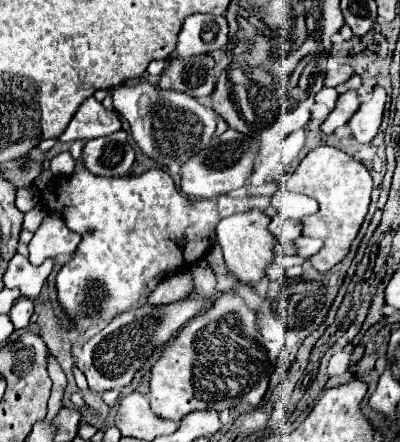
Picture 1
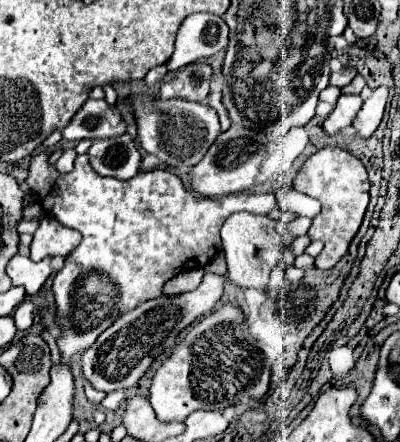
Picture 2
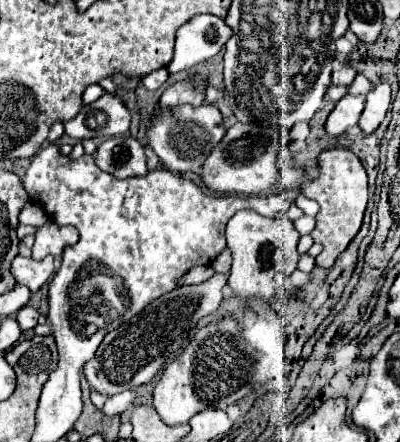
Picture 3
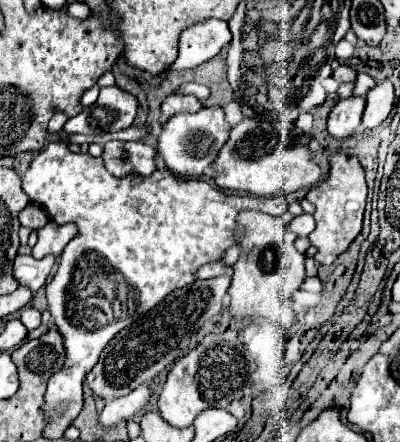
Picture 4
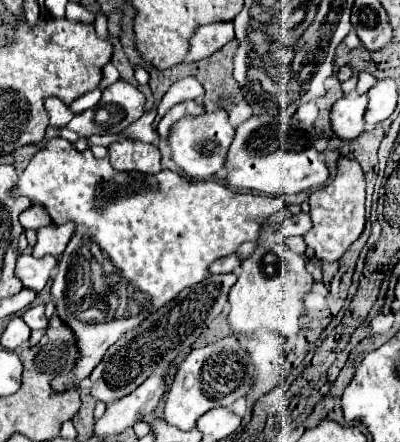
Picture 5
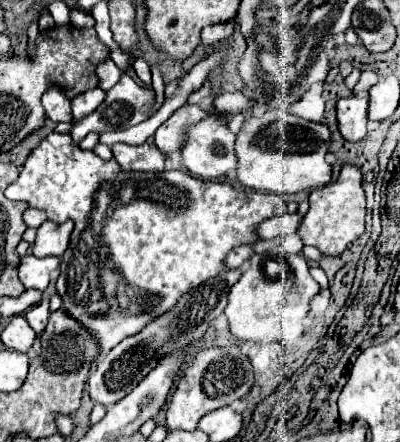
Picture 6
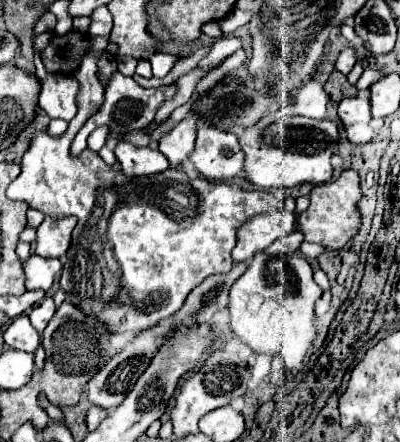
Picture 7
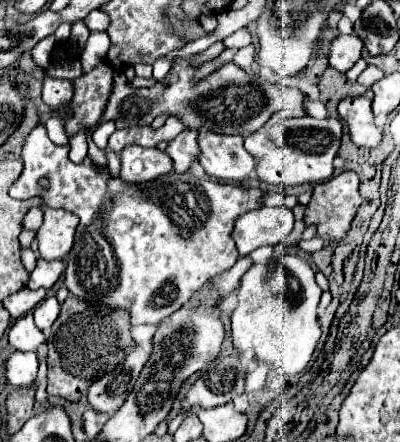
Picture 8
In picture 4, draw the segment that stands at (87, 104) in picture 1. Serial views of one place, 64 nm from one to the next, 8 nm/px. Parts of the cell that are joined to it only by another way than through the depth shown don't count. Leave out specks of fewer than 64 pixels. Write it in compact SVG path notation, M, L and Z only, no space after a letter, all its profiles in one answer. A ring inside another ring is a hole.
M118 86L100 88L100 96L92 106L82 108L82 112L64 124L68 134L100 136L108 132L126 130L136 118L136 98Z

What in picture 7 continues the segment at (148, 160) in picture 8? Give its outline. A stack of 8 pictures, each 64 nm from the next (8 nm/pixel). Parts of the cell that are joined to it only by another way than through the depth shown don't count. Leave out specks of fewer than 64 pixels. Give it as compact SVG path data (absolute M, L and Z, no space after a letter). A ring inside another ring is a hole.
M118 142L114 148L114 154L126 176L158 174L170 166L170 162L162 156L162 152L156 148L150 148L150 146L140 148L130 142Z

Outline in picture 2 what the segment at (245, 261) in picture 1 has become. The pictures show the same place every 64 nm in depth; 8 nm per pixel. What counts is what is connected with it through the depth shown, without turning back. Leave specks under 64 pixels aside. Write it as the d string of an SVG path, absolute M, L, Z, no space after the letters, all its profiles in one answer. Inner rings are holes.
M238 212L226 218L222 230L222 252L226 256L226 266L228 266L228 276L234 284L244 286L244 288L258 288L266 290L268 280L270 280L270 270L280 264L280 262L290 262L294 256L288 254L288 242L290 238L284 232L276 230L276 222L268 216L260 214L248 214L248 212Z

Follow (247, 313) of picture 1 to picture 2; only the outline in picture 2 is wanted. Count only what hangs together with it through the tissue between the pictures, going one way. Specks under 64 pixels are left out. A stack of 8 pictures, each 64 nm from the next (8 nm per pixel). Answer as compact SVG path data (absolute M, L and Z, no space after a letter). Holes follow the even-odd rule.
M228 302L216 308L212 314L204 316L198 324L190 326L184 340L172 350L168 360L154 372L152 386L150 386L150 404L162 422L184 422L188 414L194 410L224 410L226 406L240 404L242 398L248 400L262 400L270 384L270 370L266 368L266 356L258 350L256 340L250 336L248 320L242 310Z

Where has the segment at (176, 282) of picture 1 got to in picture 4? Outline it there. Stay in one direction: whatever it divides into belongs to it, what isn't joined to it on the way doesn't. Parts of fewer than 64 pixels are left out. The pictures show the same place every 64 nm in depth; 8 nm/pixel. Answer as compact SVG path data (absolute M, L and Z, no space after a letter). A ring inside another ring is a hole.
M210 262L210 264L204 264L198 272L196 272L196 278L198 280L208 280L208 278L214 278L214 276L222 276L222 274L228 274L230 268L224 266L222 262Z

